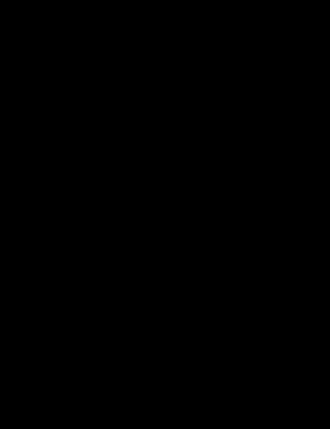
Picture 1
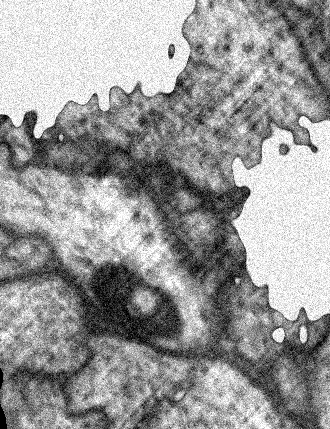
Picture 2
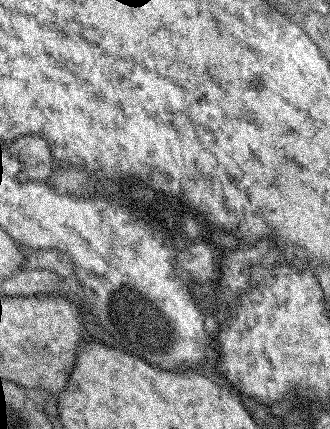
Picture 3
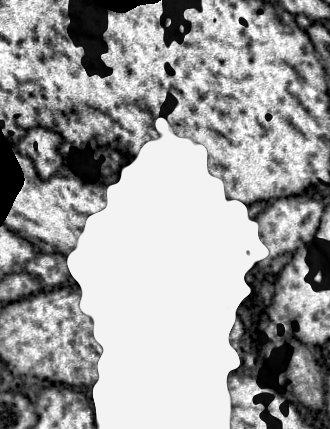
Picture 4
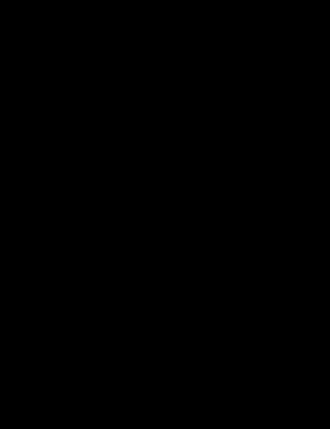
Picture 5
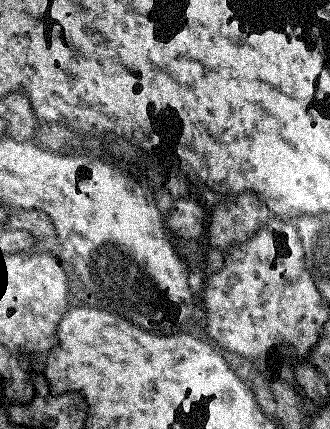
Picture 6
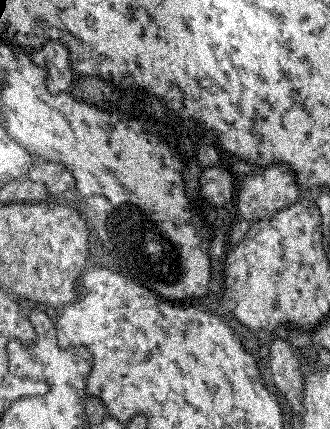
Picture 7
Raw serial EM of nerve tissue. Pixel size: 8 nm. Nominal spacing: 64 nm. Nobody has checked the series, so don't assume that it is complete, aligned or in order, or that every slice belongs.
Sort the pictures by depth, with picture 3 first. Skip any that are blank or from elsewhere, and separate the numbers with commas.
3, 6, 7, 2, 4

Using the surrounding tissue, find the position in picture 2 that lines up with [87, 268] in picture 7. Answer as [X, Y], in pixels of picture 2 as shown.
[82, 333]

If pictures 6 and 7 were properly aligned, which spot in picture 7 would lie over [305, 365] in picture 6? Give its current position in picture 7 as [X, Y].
[311, 346]

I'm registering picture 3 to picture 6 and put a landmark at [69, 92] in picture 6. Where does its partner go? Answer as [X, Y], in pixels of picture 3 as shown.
[88, 134]

